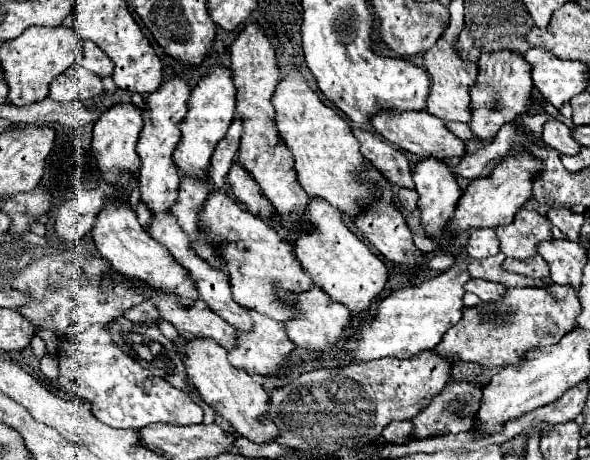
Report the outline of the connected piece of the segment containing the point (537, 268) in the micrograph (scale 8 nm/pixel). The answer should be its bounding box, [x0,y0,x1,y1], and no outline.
[506,255,550,279]

